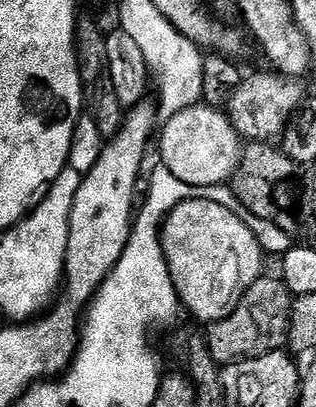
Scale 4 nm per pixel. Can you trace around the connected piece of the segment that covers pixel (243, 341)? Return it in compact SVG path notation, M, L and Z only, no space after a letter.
M261 277L246 289L234 313L207 328L208 348L214 361L221 365L239 363L242 359L257 359L271 351L279 351L288 342L288 322L292 316L294 296L283 278Z

